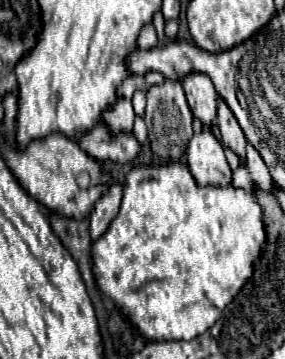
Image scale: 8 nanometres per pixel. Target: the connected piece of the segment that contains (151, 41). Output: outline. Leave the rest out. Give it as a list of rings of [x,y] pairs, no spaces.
[[[146,24],[142,30],[140,30],[140,36],[138,36],[138,46],[142,50],[150,50],[158,44],[158,38],[156,38],[156,30],[152,24]]]

